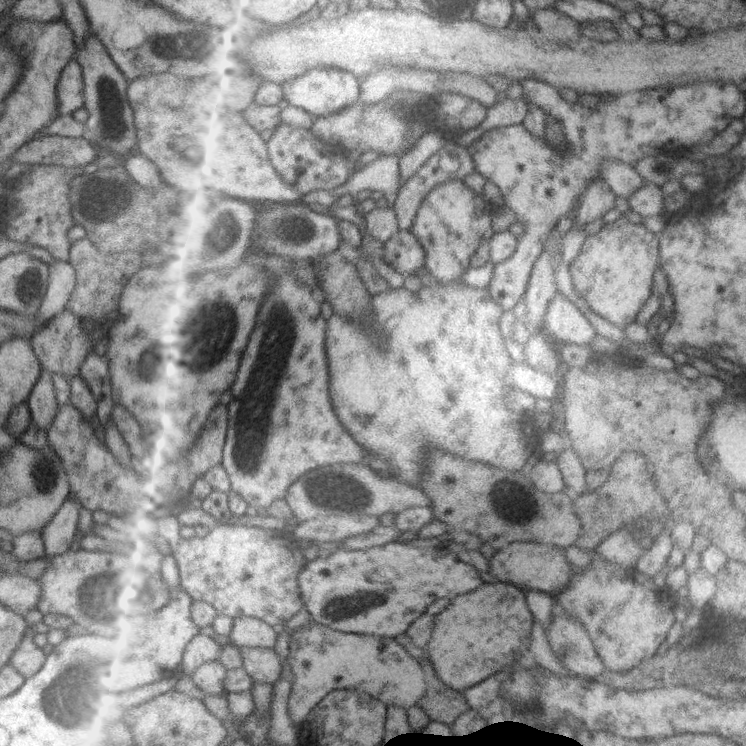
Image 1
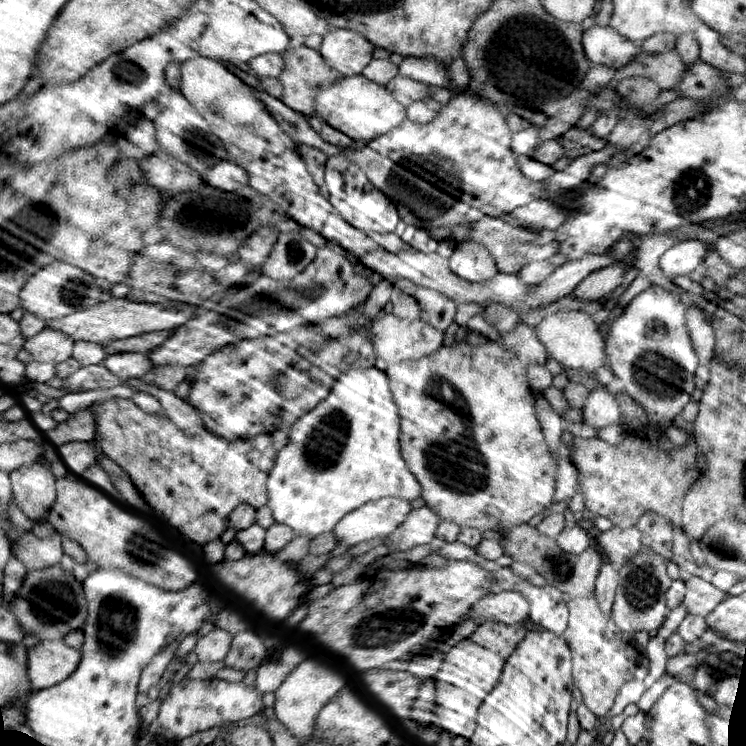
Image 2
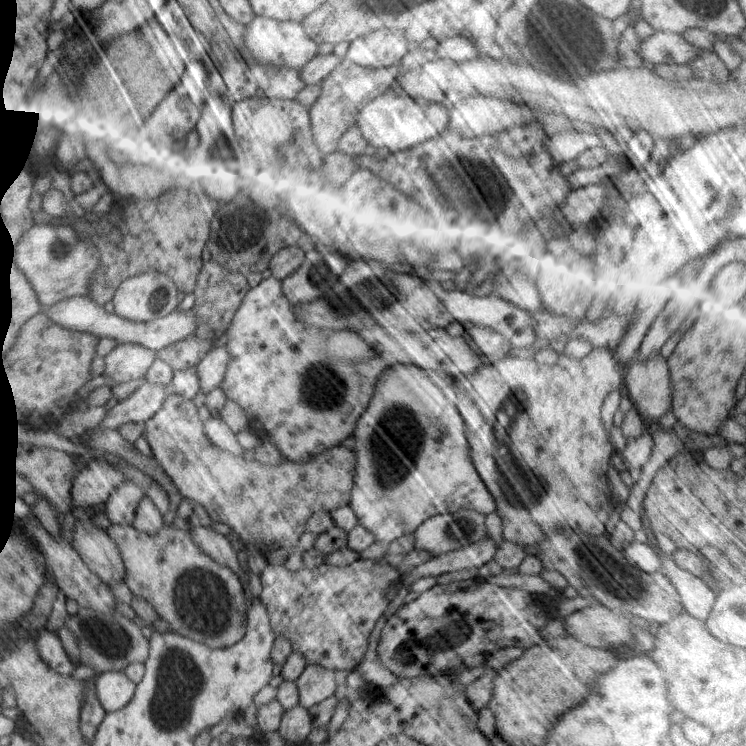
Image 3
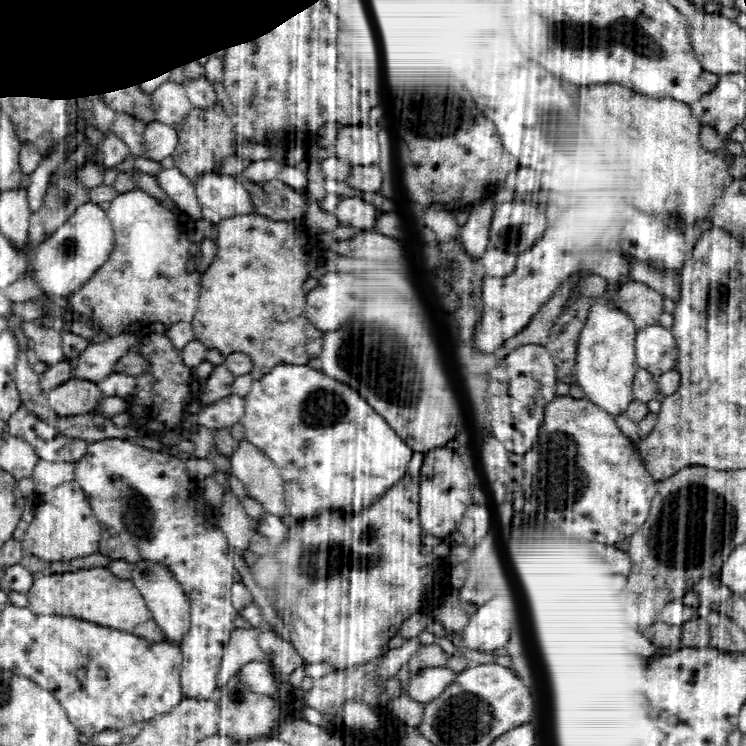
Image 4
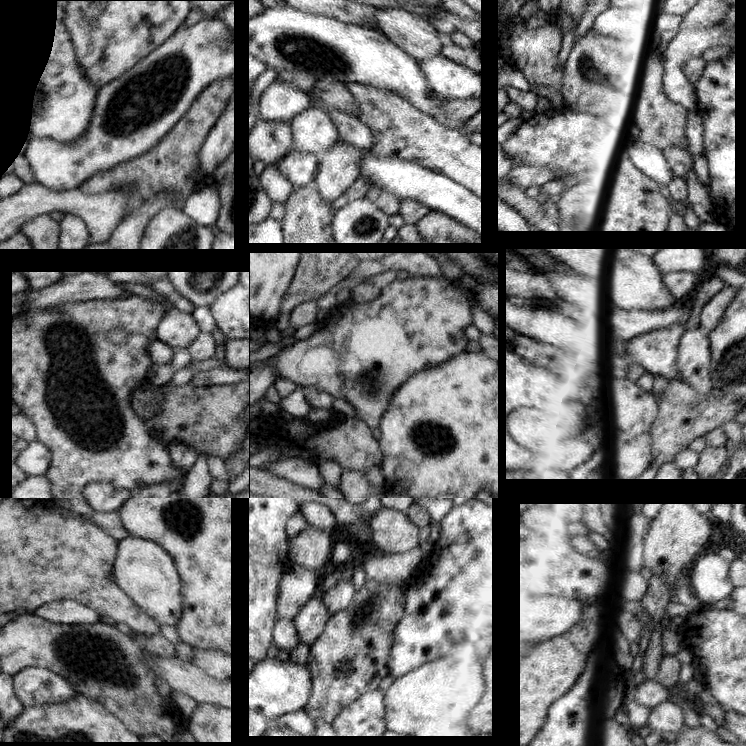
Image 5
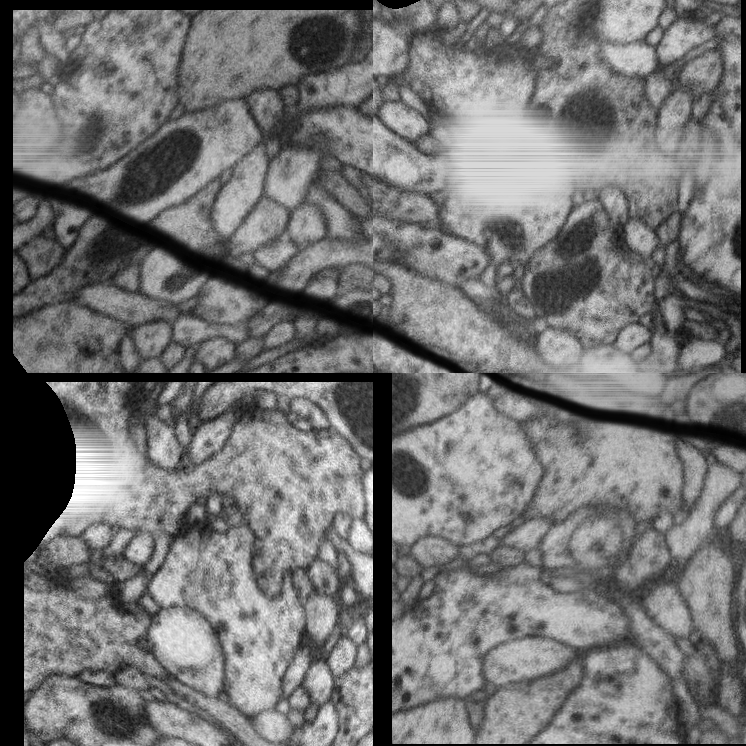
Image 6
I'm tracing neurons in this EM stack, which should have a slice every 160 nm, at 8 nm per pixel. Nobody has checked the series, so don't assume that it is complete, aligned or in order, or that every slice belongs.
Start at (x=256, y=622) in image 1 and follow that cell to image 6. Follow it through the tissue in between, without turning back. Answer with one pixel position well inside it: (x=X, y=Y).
(x=324, y=731)

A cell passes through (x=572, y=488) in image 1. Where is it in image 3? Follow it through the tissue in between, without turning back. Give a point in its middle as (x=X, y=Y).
(x=696, y=597)

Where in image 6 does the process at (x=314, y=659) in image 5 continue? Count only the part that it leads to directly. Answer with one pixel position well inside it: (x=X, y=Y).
(x=356, y=694)

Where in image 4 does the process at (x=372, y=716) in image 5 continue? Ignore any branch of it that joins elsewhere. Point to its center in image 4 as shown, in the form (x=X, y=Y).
(x=48, y=444)

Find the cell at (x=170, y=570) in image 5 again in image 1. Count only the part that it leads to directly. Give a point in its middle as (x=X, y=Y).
(x=47, y=734)

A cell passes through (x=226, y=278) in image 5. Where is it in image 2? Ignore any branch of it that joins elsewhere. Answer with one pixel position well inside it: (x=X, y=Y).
(x=62, y=290)

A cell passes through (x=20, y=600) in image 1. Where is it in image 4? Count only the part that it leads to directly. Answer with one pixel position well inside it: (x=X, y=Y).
(x=159, y=140)

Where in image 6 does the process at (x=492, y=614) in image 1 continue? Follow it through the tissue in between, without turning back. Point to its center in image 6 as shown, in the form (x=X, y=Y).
(x=516, y=712)

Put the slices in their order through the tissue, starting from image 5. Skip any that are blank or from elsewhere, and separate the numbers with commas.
5, 6, 4, 2, 3, 1

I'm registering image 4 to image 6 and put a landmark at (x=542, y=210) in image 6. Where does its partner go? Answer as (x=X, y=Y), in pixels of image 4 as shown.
(x=599, y=506)

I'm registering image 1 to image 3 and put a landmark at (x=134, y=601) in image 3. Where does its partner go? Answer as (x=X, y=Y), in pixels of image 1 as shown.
(x=34, y=607)

